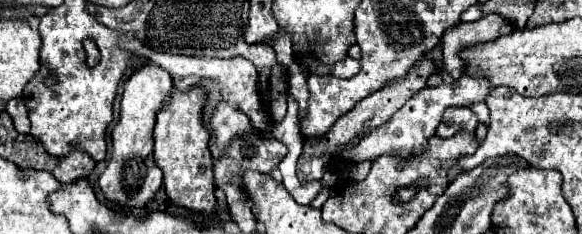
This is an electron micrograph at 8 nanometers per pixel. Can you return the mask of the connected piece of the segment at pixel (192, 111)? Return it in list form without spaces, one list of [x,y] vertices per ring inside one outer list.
[[[188,87],[186,91],[172,89],[170,105],[158,111],[154,127],[154,163],[164,173],[164,187],[174,205],[180,205],[192,213],[214,215],[214,177],[212,155],[208,149],[210,133],[202,125],[202,107],[206,103],[206,91],[202,87]]]

